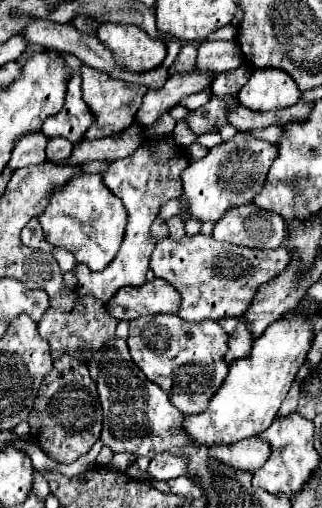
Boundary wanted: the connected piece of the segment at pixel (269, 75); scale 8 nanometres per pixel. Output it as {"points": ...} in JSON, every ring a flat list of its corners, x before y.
{"points":[[254,69,236,97,248,109,274,111,294,105,300,99,300,89,282,69]]}

